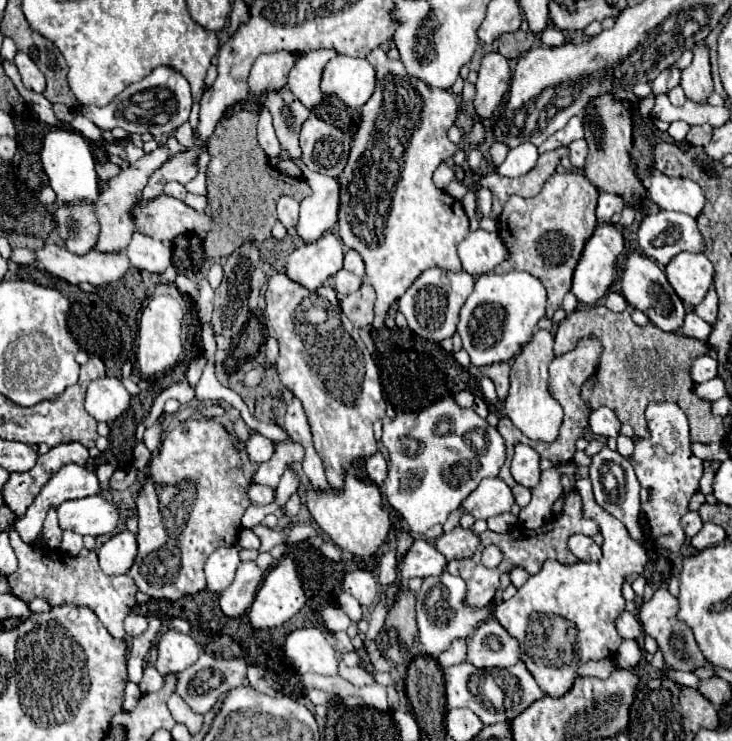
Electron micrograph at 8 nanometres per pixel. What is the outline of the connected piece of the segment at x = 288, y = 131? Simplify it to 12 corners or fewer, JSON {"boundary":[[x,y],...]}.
{"boundary":[[288,88],[260,98],[280,146],[300,160],[298,134],[310,116]]}

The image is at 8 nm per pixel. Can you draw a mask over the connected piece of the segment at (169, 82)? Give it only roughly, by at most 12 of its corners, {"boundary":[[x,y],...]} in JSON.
{"boundary":[[168,66],[104,108],[76,112],[102,130],[154,138],[188,122],[188,80]]}

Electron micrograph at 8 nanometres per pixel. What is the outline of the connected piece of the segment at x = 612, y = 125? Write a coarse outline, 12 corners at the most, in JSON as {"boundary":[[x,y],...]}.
{"boundary":[[612,94],[584,112],[586,178],[642,206],[630,110]]}

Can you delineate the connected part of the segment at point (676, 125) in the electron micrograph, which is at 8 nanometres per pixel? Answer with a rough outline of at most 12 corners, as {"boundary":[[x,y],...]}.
{"boundary":[[682,120],[670,124],[668,134],[672,140],[682,142],[690,126]]}

